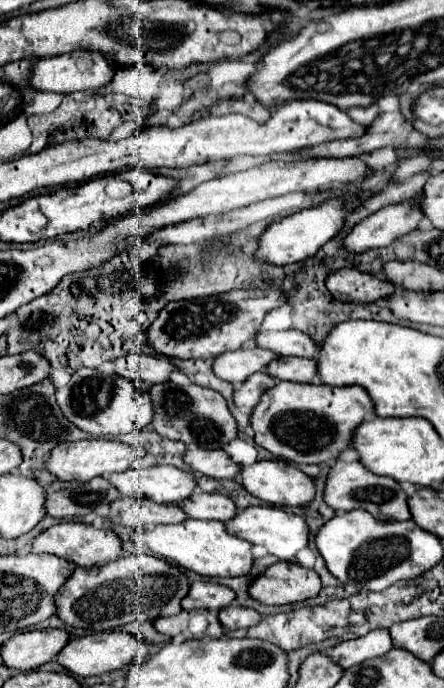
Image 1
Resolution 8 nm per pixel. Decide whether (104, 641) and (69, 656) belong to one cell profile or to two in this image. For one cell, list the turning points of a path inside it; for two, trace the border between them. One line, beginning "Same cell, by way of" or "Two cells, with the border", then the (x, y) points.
Same cell, by way of (104, 642)

